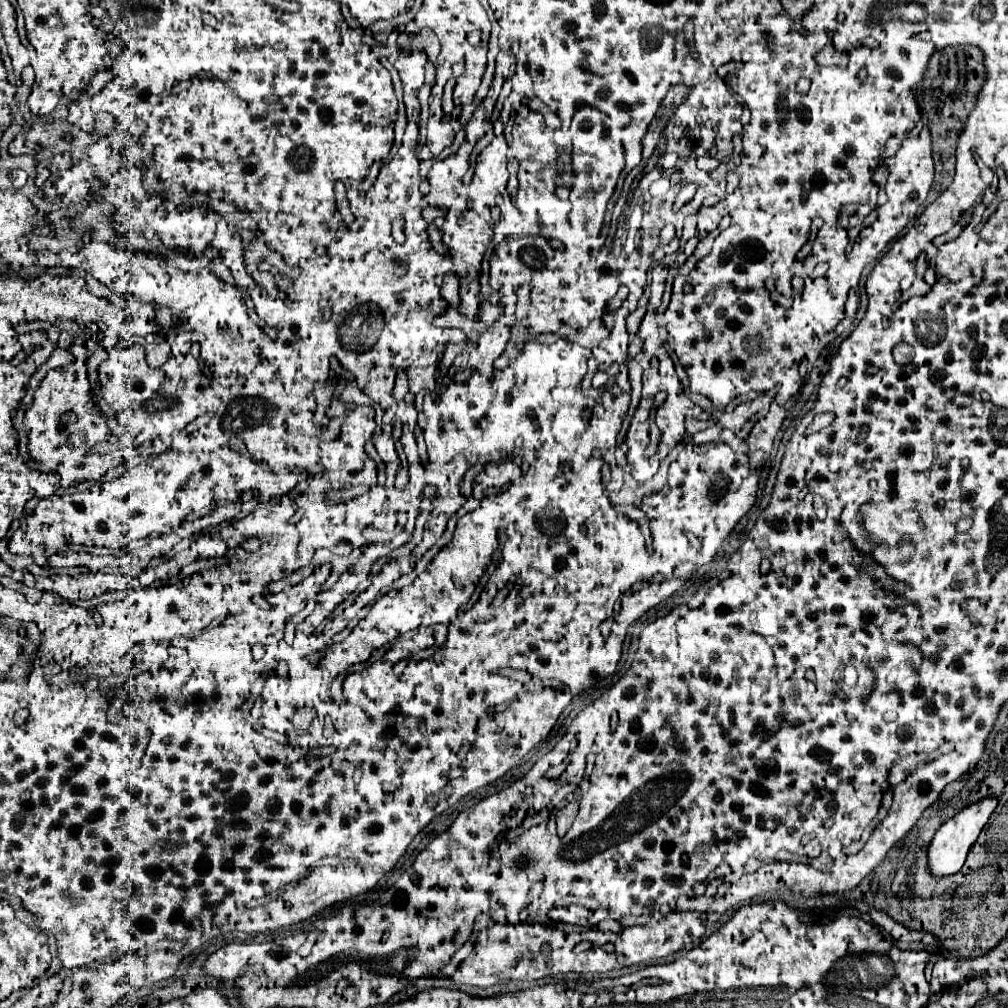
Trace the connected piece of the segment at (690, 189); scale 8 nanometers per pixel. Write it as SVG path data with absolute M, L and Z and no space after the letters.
M687 184L685 185L679 195L676 198L675 205L677 208L682 207L684 204L691 201L696 193L697 187L694 184Z

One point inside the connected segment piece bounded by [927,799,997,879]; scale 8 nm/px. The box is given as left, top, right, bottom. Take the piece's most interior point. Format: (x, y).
(948, 850)

